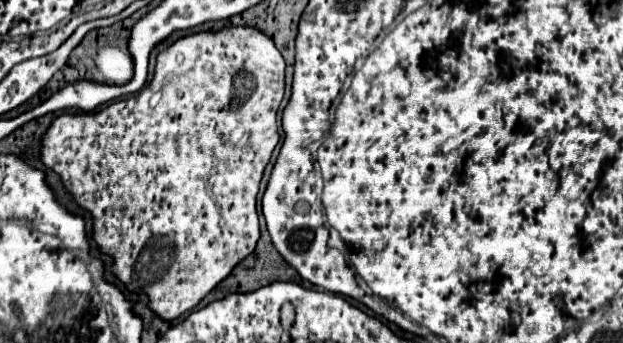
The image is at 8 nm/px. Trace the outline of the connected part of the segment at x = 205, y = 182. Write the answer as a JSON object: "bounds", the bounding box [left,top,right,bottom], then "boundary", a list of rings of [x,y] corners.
{"bounds":[42,27,284,321],"boundary":[[[230,27],[218,33],[190,35],[176,41],[172,47],[158,55],[154,79],[144,89],[94,113],[64,113],[50,125],[48,133],[42,139],[44,165],[54,169],[62,177],[66,189],[74,195],[78,205],[94,215],[94,239],[104,253],[114,255],[114,275],[128,287],[128,291],[134,291],[136,285],[142,293],[146,293],[150,297],[150,309],[166,321],[172,321],[182,313],[194,309],[206,297],[206,293],[210,293],[224,277],[230,275],[230,271],[242,259],[246,259],[254,251],[256,241],[260,239],[256,193],[264,167],[268,165],[274,147],[280,141],[276,111],[284,97],[284,67],[284,59],[274,47],[272,39],[256,29]]]}

